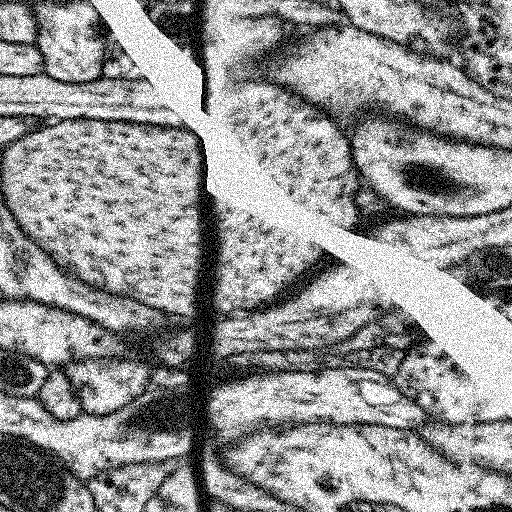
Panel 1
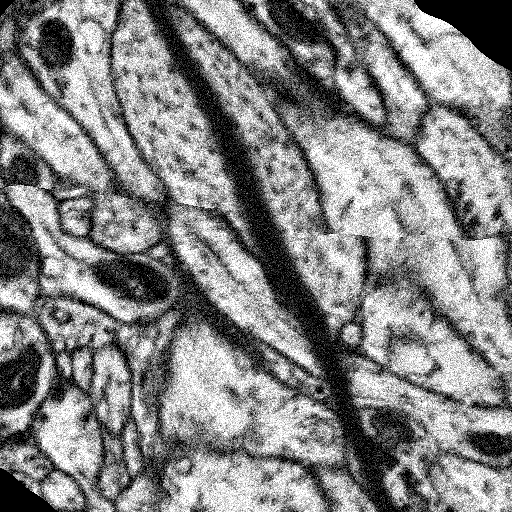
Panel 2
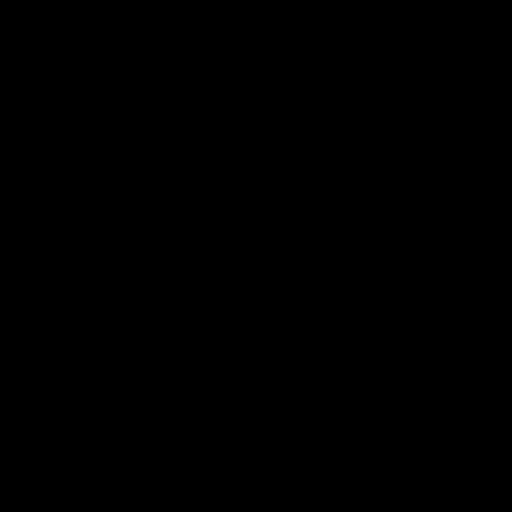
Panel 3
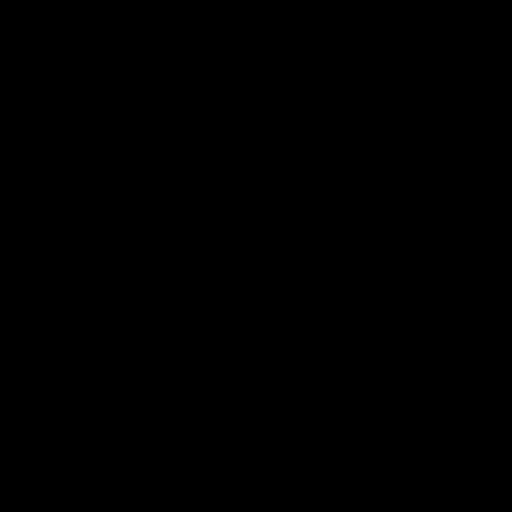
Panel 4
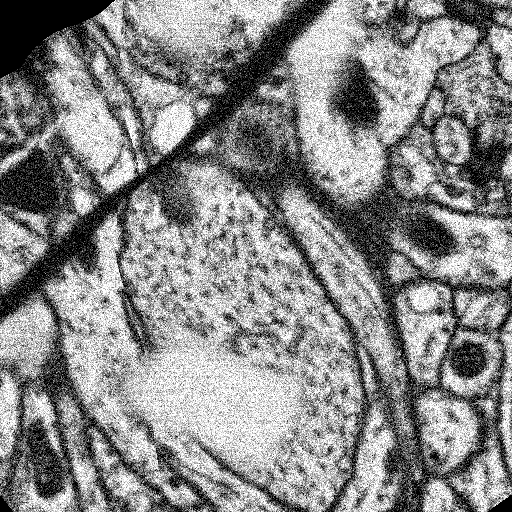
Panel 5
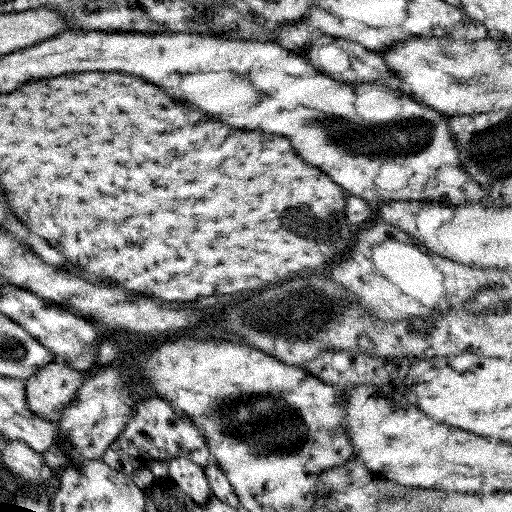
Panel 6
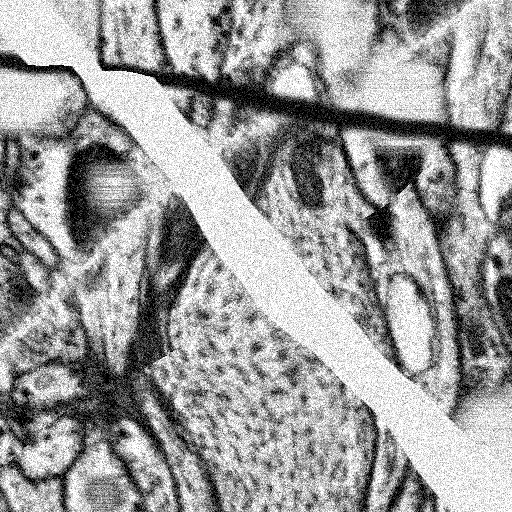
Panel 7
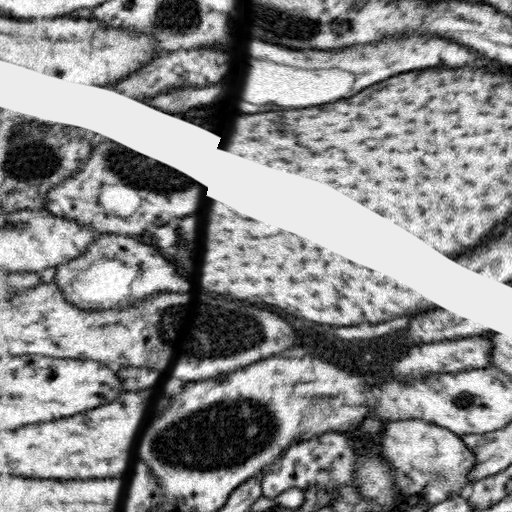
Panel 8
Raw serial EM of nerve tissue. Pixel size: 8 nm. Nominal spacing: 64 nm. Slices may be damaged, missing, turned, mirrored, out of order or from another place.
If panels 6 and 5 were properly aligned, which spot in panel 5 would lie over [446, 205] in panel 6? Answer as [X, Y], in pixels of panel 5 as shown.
[100, 184]

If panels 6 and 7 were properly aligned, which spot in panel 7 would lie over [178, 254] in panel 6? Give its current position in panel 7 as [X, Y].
[186, 351]

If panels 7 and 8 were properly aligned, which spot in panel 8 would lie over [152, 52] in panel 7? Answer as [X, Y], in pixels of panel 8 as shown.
[76, 427]

